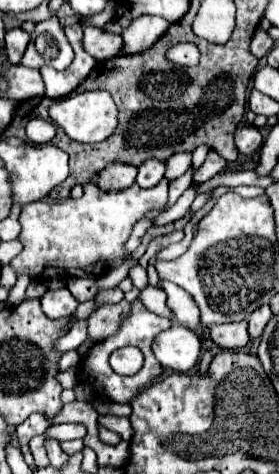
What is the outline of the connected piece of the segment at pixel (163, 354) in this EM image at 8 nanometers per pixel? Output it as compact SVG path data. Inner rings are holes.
M174 325L154 339L152 351L164 369L188 373L200 363L202 341L192 329Z

